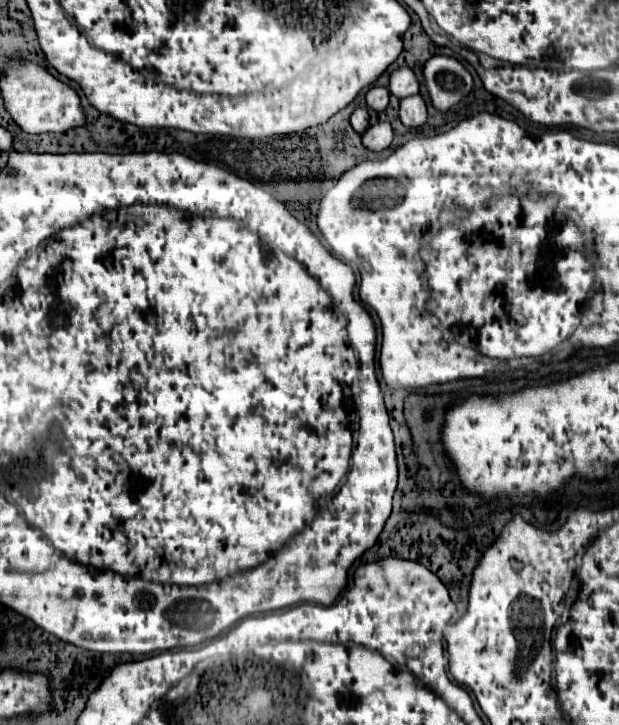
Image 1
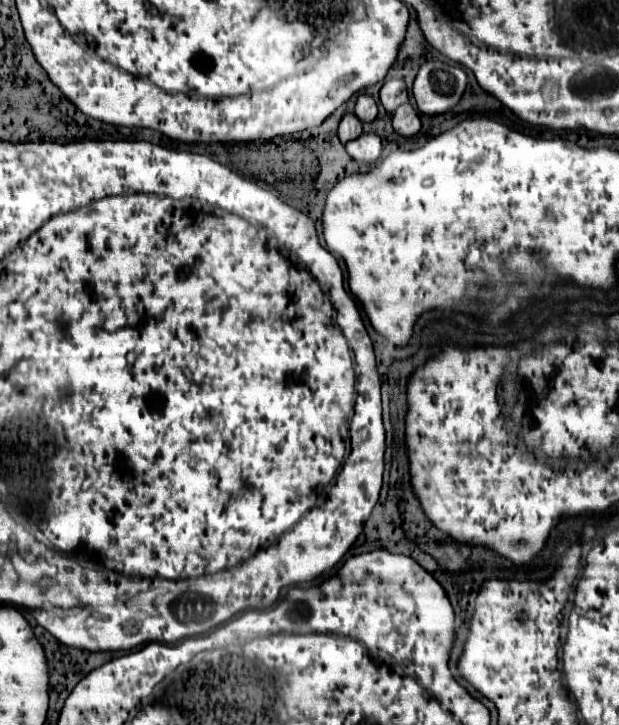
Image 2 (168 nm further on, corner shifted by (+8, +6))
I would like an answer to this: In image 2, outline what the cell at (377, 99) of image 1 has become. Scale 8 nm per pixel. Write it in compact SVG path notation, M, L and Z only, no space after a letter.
M359 94L357 98L357 106L355 106L355 114L359 114L361 122L373 122L377 118L377 102L373 100L373 96L369 94Z

